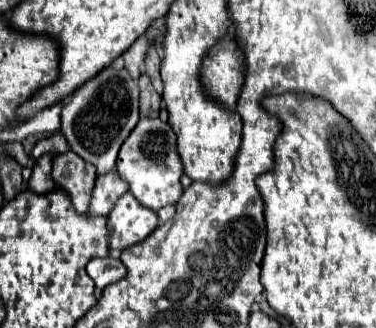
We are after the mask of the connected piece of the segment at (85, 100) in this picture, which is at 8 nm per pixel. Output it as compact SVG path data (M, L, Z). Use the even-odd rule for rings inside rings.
M105 68L99 76L91 78L79 90L75 90L73 100L63 106L61 132L75 154L79 154L85 162L93 164L97 168L97 174L105 174L115 168L121 144L127 140L127 136L141 118L137 106L137 80L133 80L127 70Z

